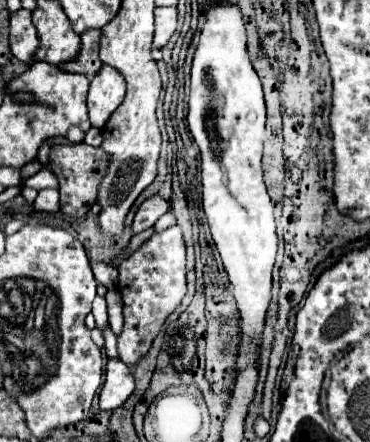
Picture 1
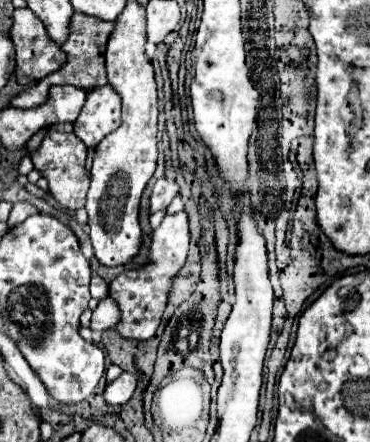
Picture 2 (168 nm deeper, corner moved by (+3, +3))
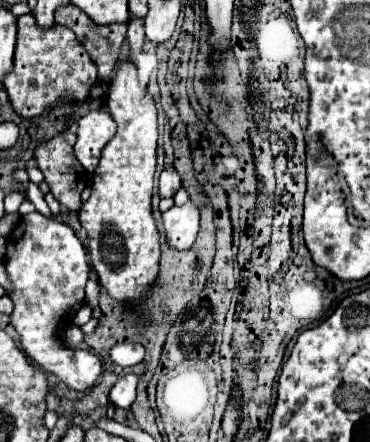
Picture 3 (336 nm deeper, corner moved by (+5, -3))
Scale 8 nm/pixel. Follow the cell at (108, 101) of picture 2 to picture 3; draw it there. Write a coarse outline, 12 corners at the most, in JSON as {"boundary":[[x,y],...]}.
{"boundary":[[107,109],[79,119],[75,157],[89,173],[117,127]]}

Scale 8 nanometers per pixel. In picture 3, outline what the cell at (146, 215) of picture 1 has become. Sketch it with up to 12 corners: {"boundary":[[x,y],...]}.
{"boundary":[[163,169],[159,177],[161,197],[173,197],[181,187],[175,169]]}

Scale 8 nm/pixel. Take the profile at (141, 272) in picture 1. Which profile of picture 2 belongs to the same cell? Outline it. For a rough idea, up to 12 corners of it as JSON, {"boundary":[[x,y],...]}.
{"boundary":[[187,213],[165,215],[149,263],[111,281],[117,333],[151,339],[189,249]]}

